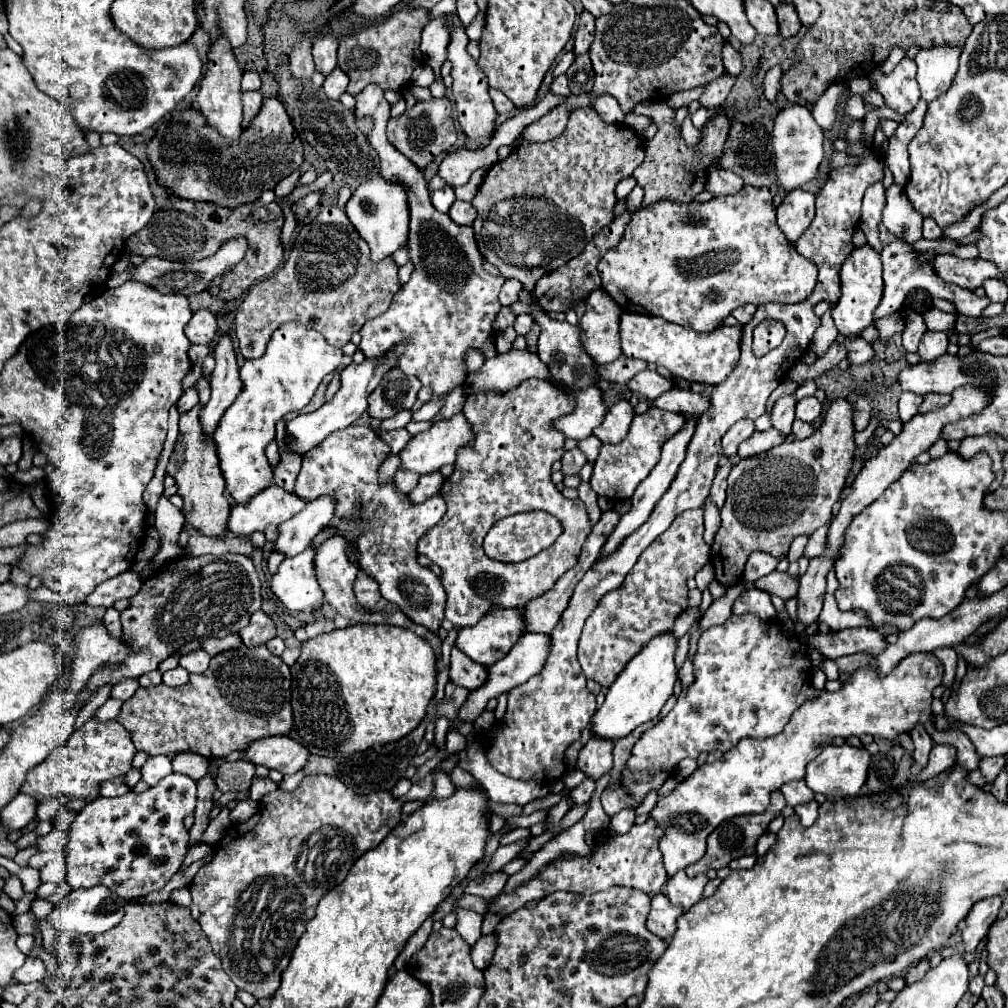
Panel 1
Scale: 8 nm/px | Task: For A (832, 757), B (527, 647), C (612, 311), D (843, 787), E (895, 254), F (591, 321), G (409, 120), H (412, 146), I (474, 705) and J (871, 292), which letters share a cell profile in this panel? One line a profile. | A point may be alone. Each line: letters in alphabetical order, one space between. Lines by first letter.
A D
B I
C F
E
G H
J

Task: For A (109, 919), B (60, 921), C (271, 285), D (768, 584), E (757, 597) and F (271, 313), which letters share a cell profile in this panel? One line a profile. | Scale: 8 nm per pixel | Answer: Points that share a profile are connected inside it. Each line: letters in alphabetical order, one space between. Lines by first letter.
A B
C F
D
E

